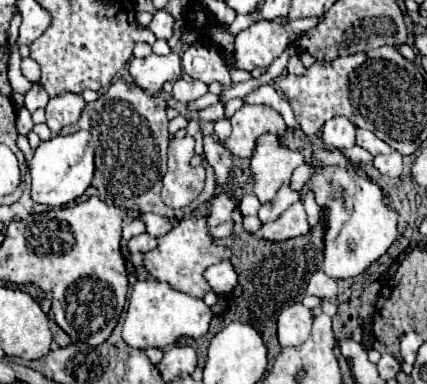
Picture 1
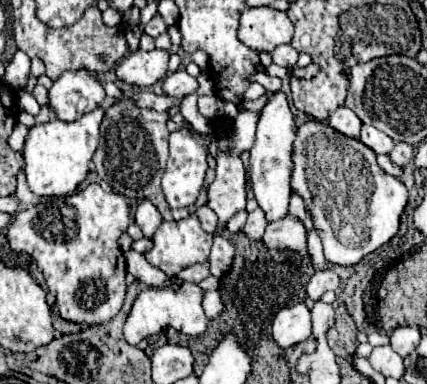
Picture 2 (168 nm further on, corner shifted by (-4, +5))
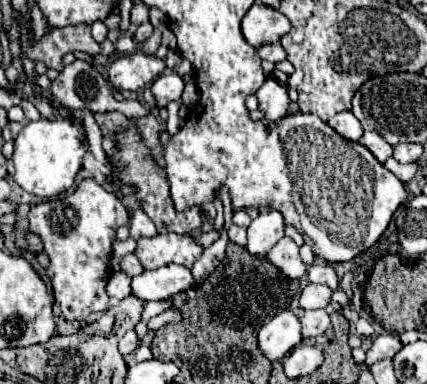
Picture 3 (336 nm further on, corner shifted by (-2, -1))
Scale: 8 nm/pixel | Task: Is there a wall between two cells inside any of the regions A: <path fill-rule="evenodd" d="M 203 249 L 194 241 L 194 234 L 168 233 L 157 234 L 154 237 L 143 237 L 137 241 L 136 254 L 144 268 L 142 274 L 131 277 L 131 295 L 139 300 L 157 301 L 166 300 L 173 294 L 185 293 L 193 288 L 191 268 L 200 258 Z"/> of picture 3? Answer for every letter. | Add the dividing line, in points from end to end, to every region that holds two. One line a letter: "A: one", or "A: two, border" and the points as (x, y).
A: two, border (190, 268), (172, 262), (153, 269), (144, 269)

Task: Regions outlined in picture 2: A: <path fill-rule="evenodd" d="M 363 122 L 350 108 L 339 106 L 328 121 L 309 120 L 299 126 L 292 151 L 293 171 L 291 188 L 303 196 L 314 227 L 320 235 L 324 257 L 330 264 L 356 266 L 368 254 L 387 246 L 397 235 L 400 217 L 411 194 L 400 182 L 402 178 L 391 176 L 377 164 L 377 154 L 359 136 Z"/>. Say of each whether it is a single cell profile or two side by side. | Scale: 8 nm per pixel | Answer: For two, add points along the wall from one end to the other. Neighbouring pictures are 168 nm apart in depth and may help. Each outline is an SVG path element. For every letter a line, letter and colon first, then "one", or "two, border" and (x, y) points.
A: two, border (325, 122), (341, 133), (358, 139)

